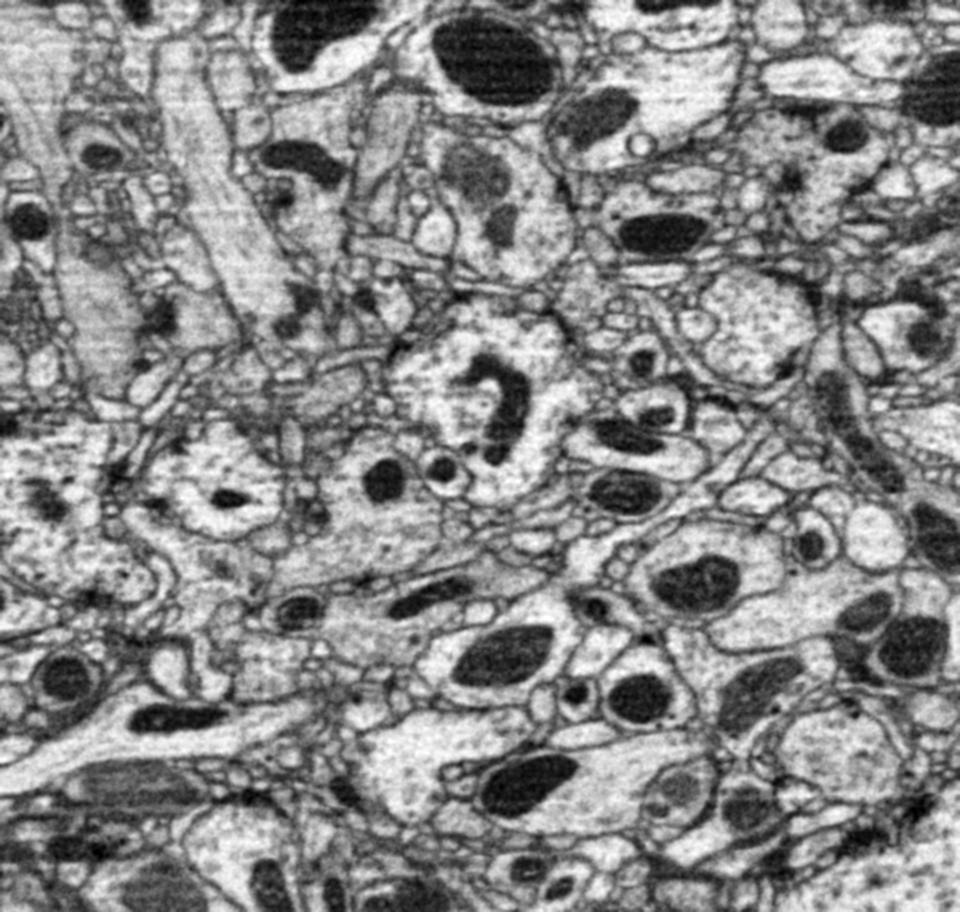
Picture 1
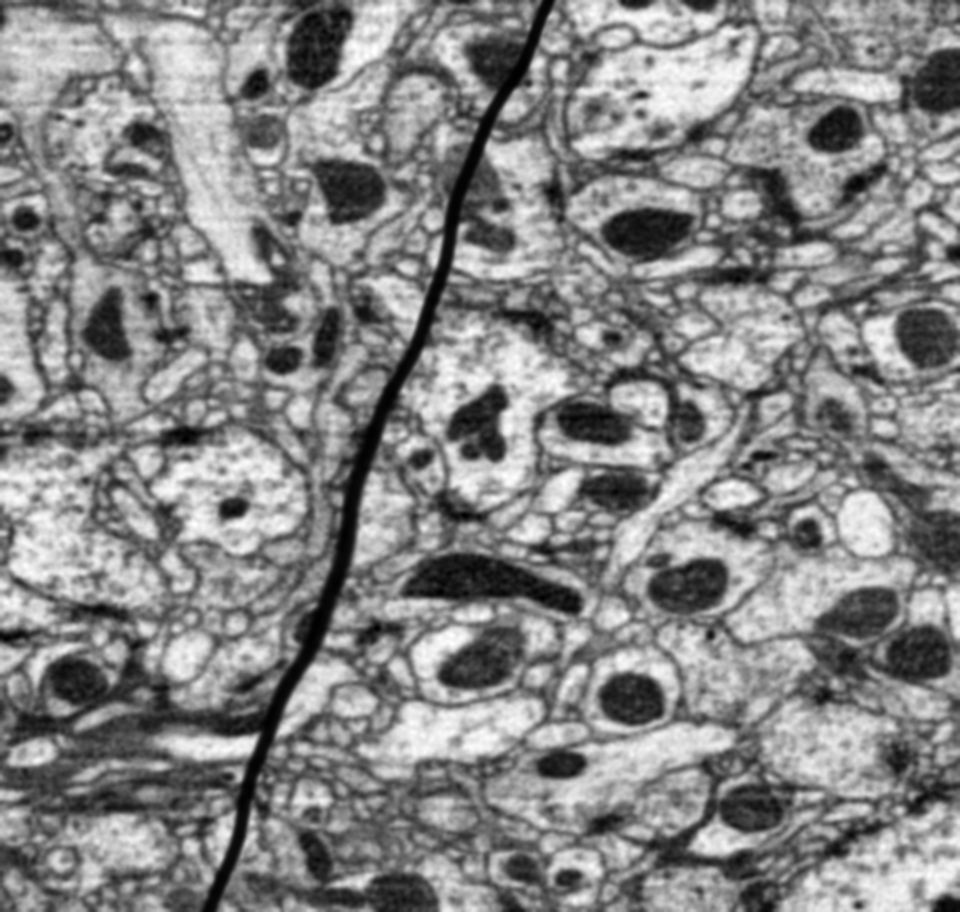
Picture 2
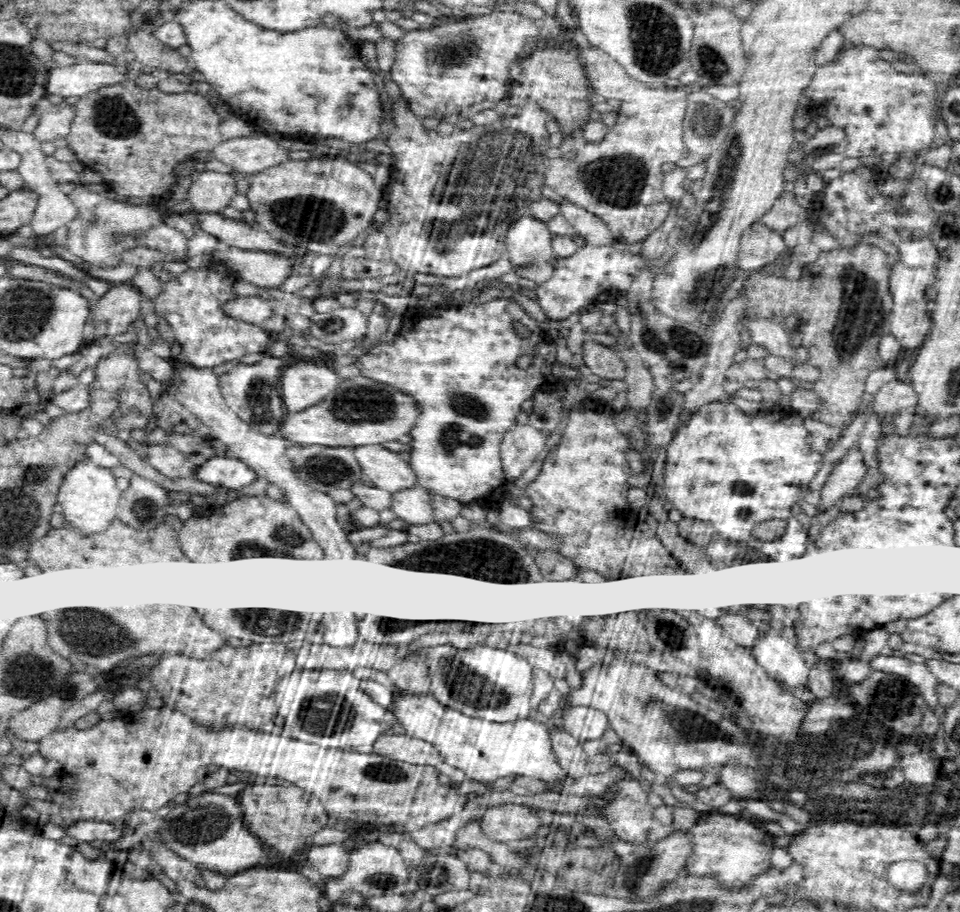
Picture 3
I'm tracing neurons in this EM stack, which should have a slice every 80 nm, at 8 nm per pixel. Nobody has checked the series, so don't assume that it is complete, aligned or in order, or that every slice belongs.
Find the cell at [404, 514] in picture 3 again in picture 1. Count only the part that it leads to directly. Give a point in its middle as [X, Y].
[533, 542]

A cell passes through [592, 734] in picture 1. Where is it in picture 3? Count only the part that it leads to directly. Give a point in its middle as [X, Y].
[405, 749]

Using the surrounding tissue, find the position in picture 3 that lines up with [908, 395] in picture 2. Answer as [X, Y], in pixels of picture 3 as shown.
[46, 368]

